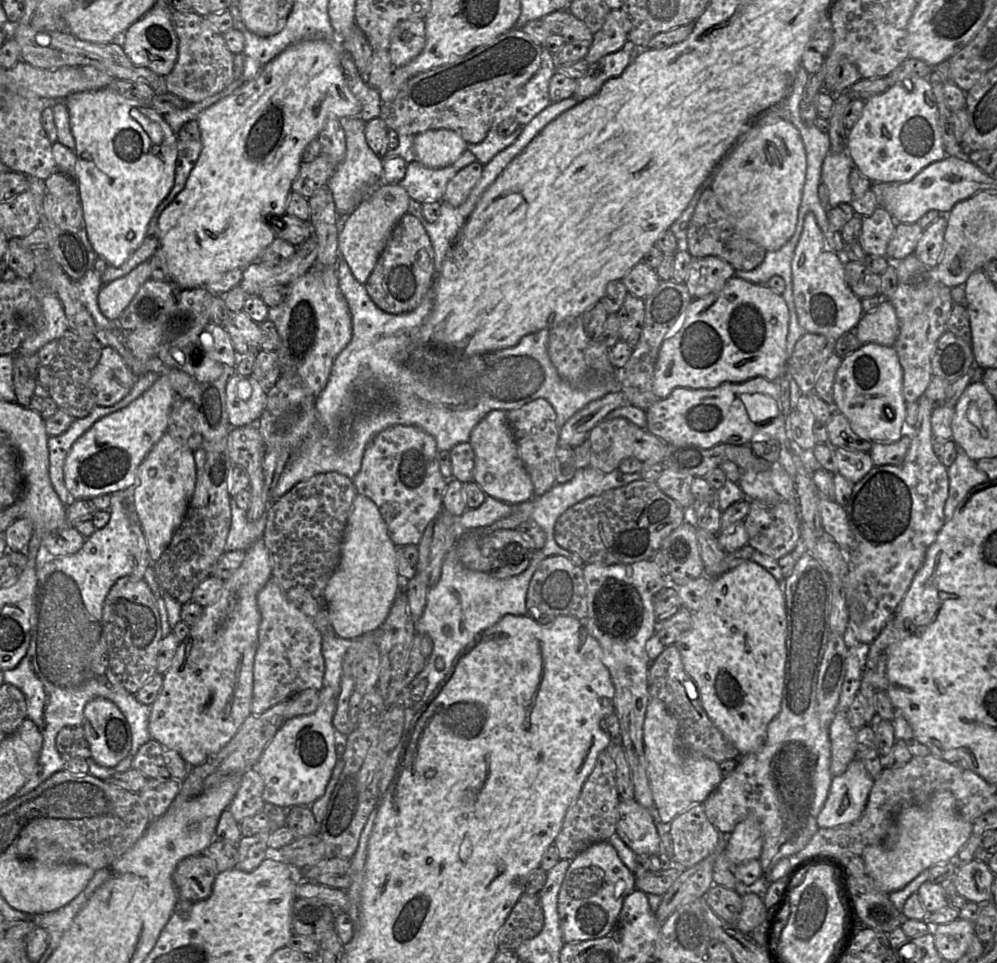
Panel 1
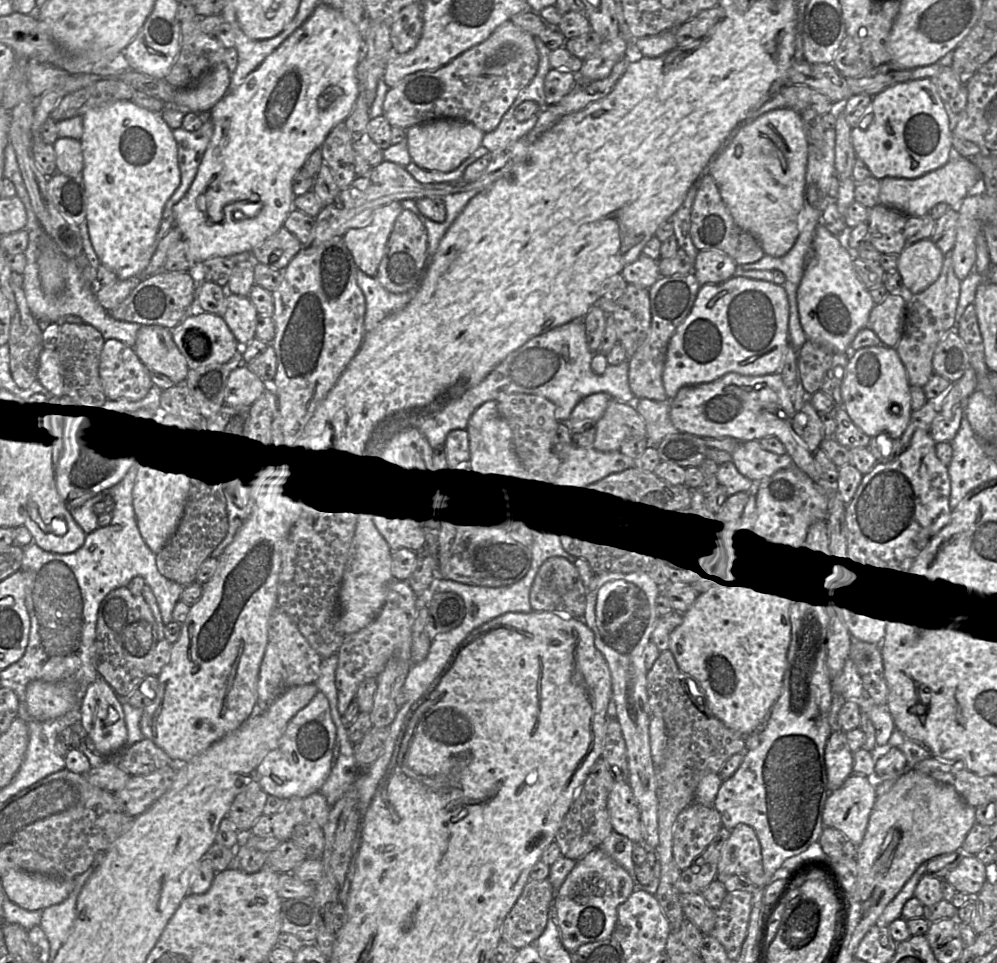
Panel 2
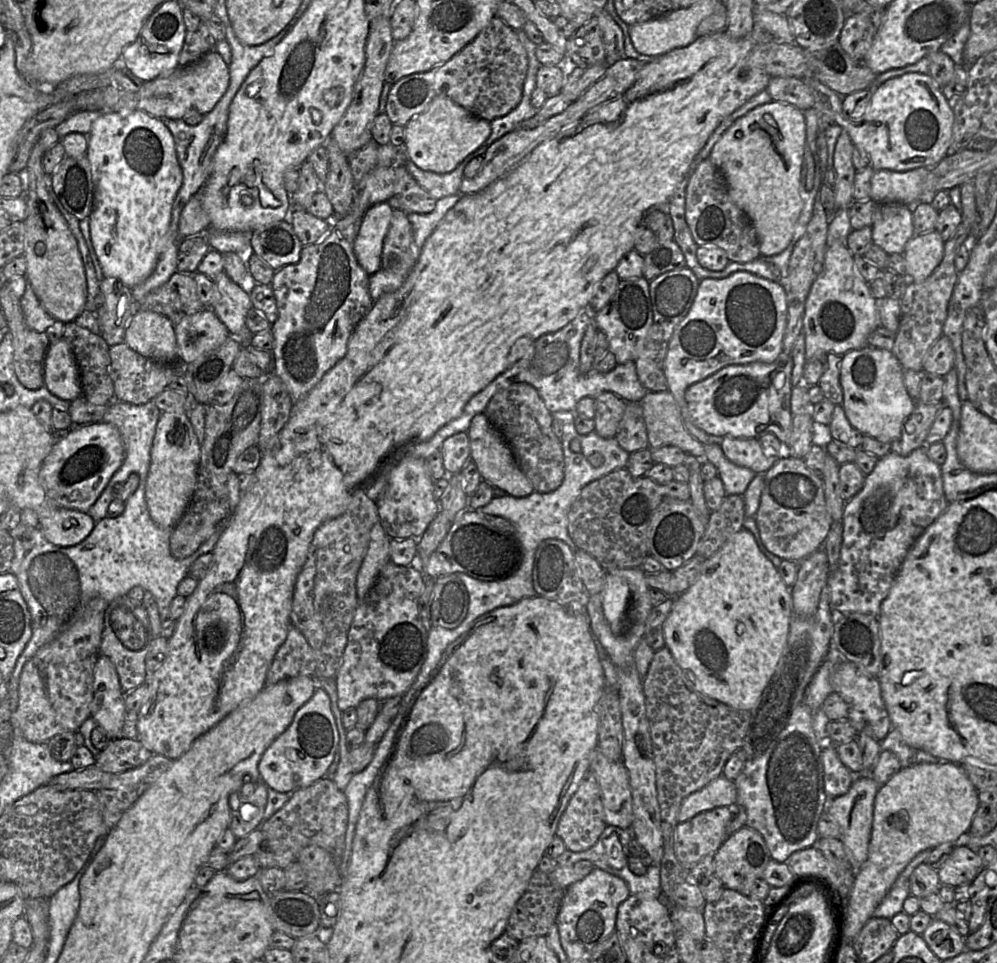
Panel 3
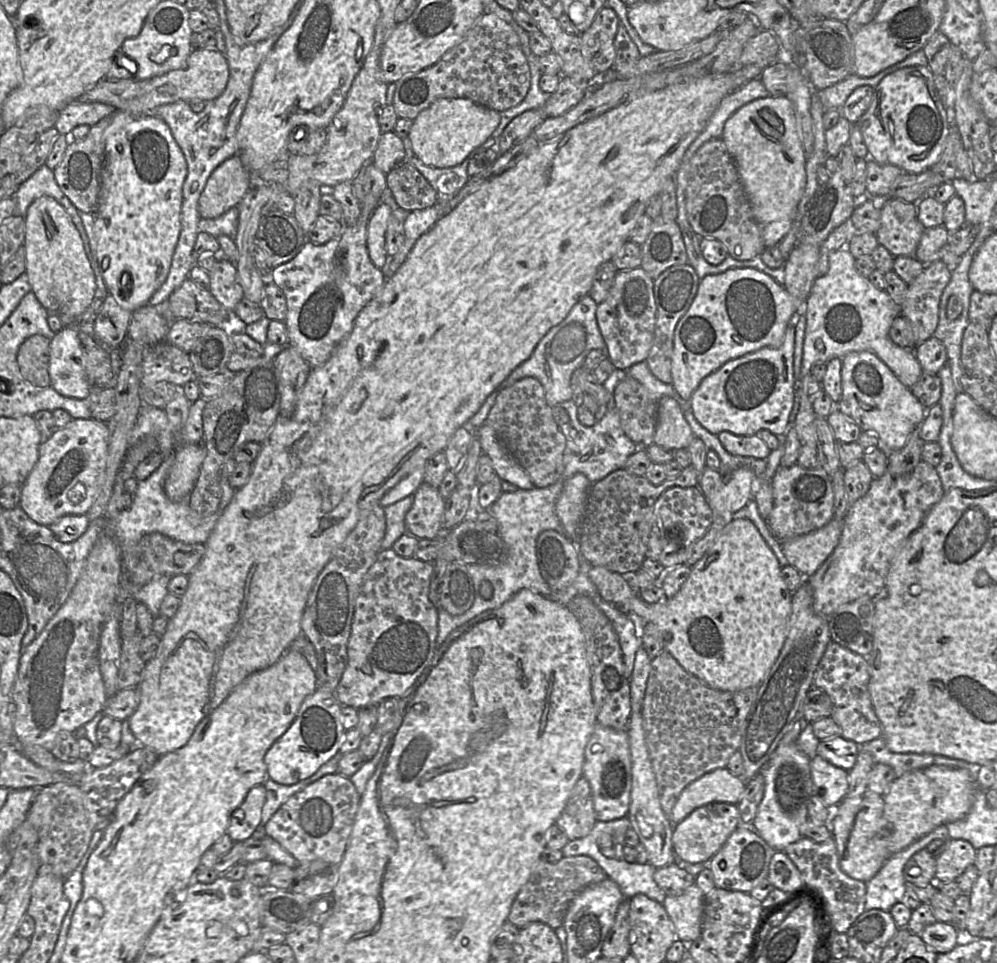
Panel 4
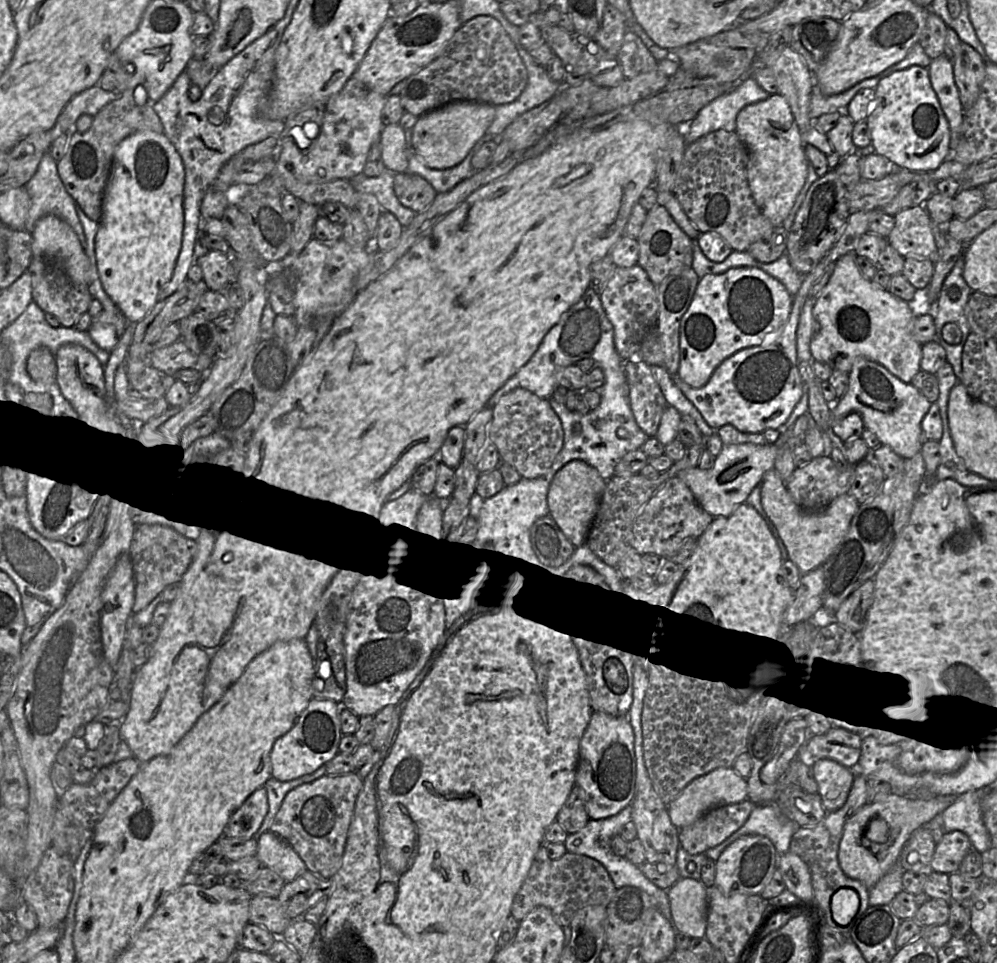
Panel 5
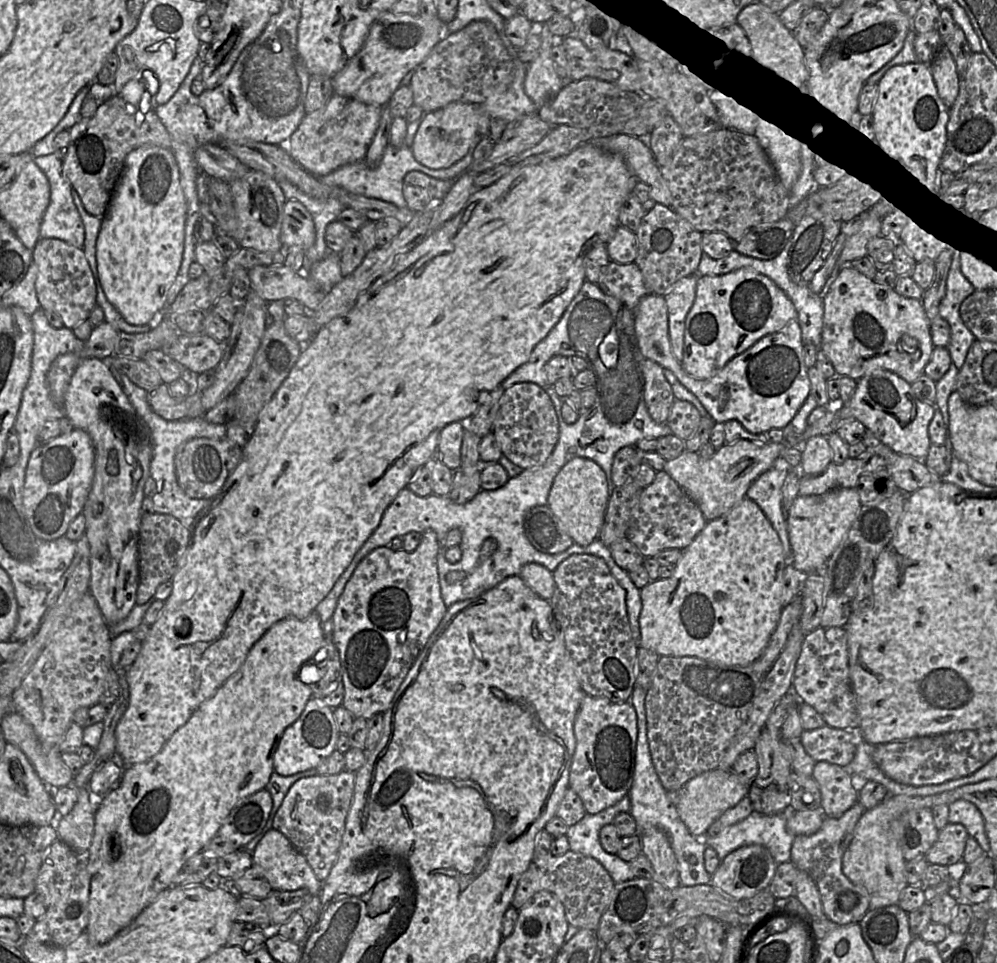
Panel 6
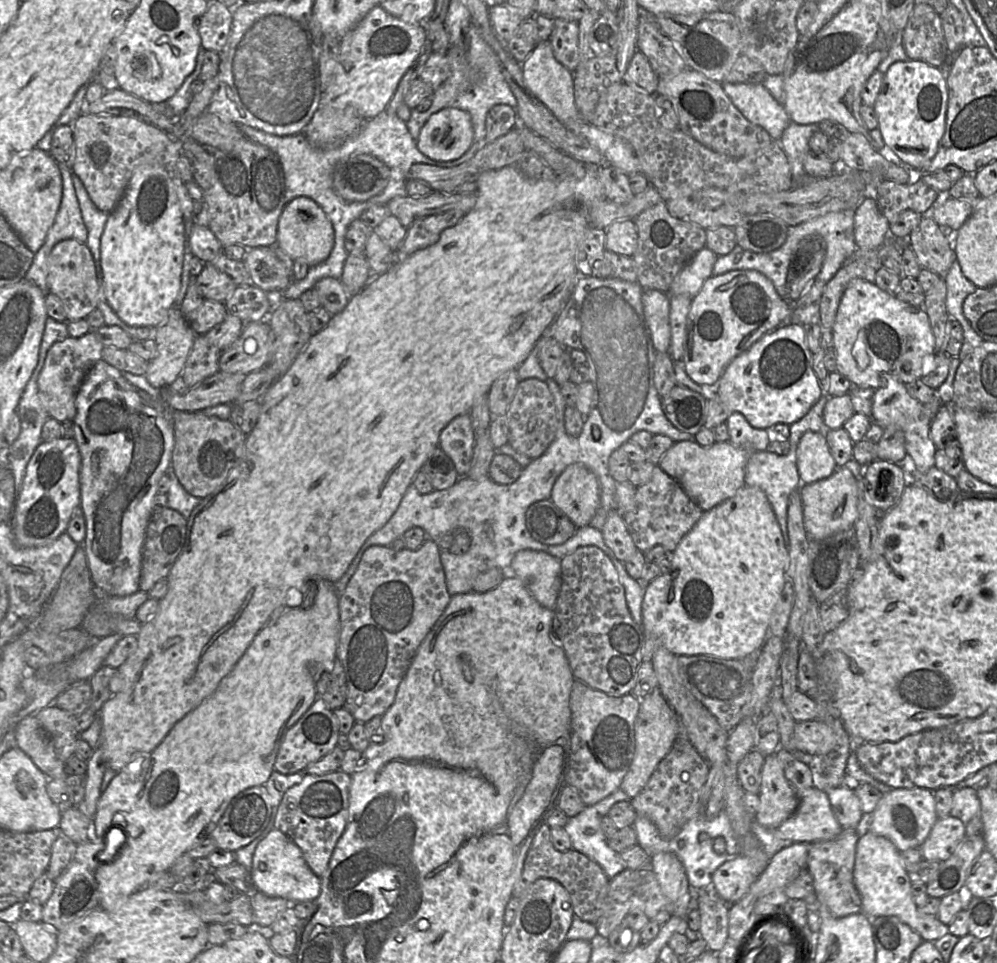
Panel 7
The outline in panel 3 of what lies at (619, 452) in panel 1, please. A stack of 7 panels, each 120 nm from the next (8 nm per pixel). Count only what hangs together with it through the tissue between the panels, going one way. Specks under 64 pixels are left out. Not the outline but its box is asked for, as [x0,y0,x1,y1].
[594,392,626,438]

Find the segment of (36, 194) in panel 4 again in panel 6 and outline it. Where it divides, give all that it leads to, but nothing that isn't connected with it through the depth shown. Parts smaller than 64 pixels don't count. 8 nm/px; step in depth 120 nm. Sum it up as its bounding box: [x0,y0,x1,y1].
[34,154,85,248]

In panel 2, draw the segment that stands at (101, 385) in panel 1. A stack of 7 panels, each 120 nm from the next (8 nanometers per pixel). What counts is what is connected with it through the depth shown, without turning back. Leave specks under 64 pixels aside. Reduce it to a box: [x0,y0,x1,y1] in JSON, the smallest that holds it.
[100,340,153,405]

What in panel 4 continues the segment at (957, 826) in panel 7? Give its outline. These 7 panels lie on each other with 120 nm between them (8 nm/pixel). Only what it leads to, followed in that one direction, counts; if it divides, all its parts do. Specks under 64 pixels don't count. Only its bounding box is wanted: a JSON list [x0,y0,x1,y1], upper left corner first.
[936,839,977,885]

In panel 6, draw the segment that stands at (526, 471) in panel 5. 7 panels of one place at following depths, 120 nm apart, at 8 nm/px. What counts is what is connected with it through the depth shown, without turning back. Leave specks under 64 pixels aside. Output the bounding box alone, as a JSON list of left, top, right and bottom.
[492,382,559,469]

